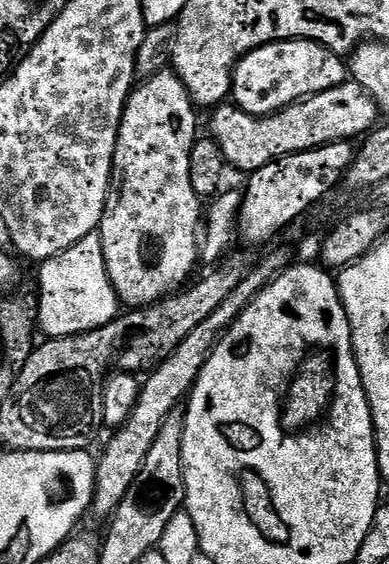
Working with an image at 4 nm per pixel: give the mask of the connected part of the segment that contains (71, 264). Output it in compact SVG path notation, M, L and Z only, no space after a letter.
M99 232L86 235L86 239L82 239L74 247L43 262L39 269L40 320L38 325L45 338L73 337L79 333L89 333L110 323L121 312L121 302L106 271L106 259Z

